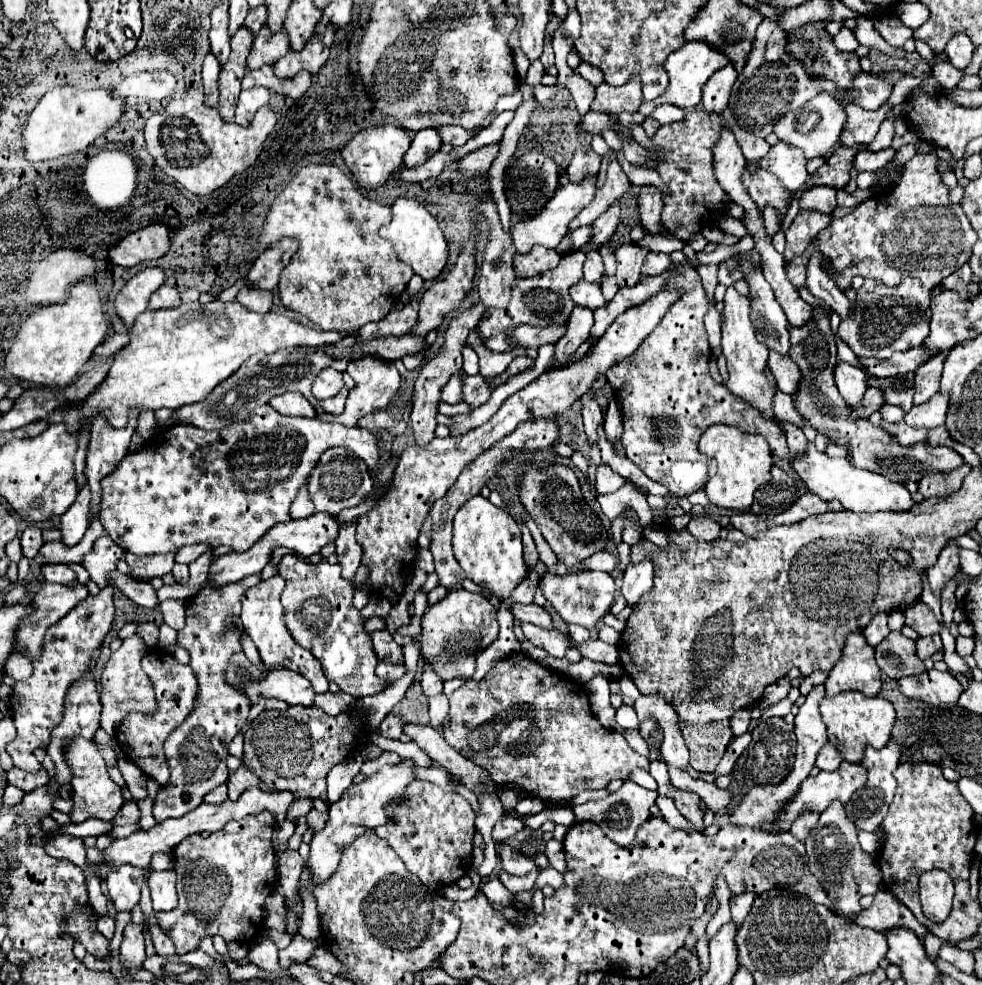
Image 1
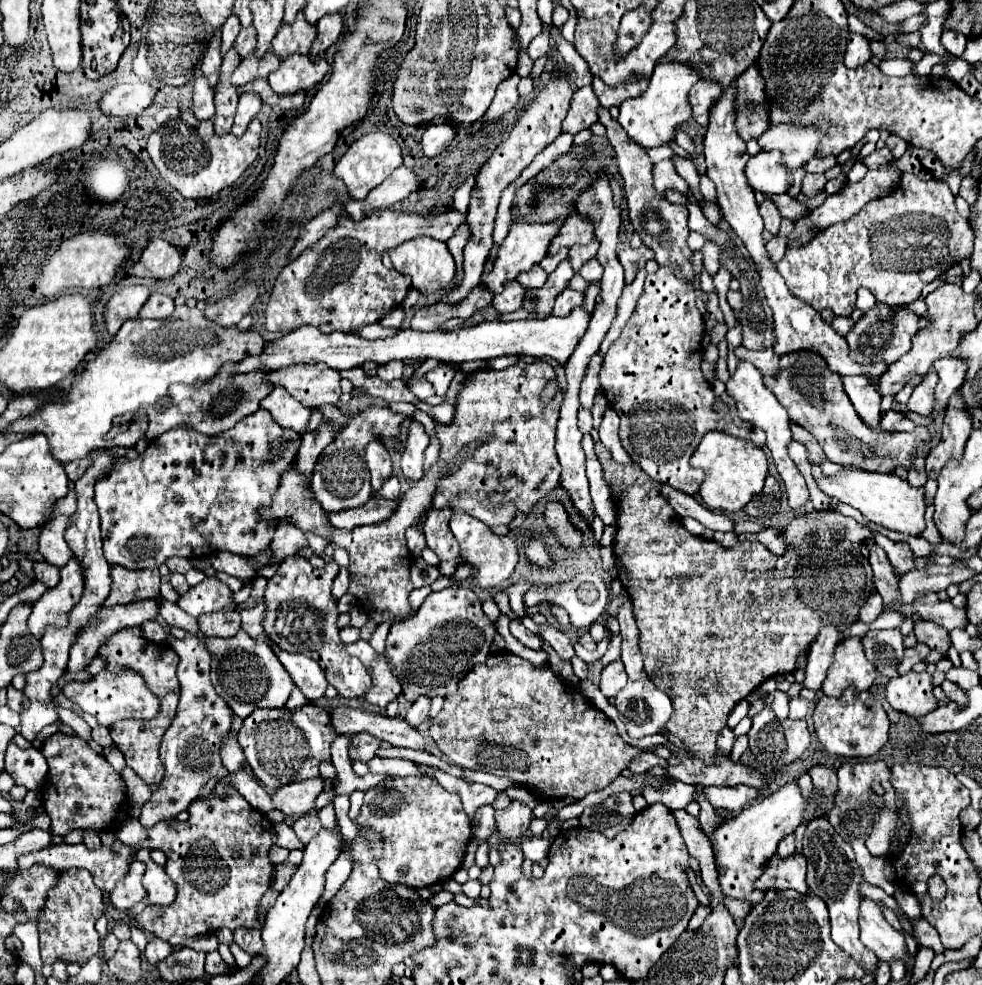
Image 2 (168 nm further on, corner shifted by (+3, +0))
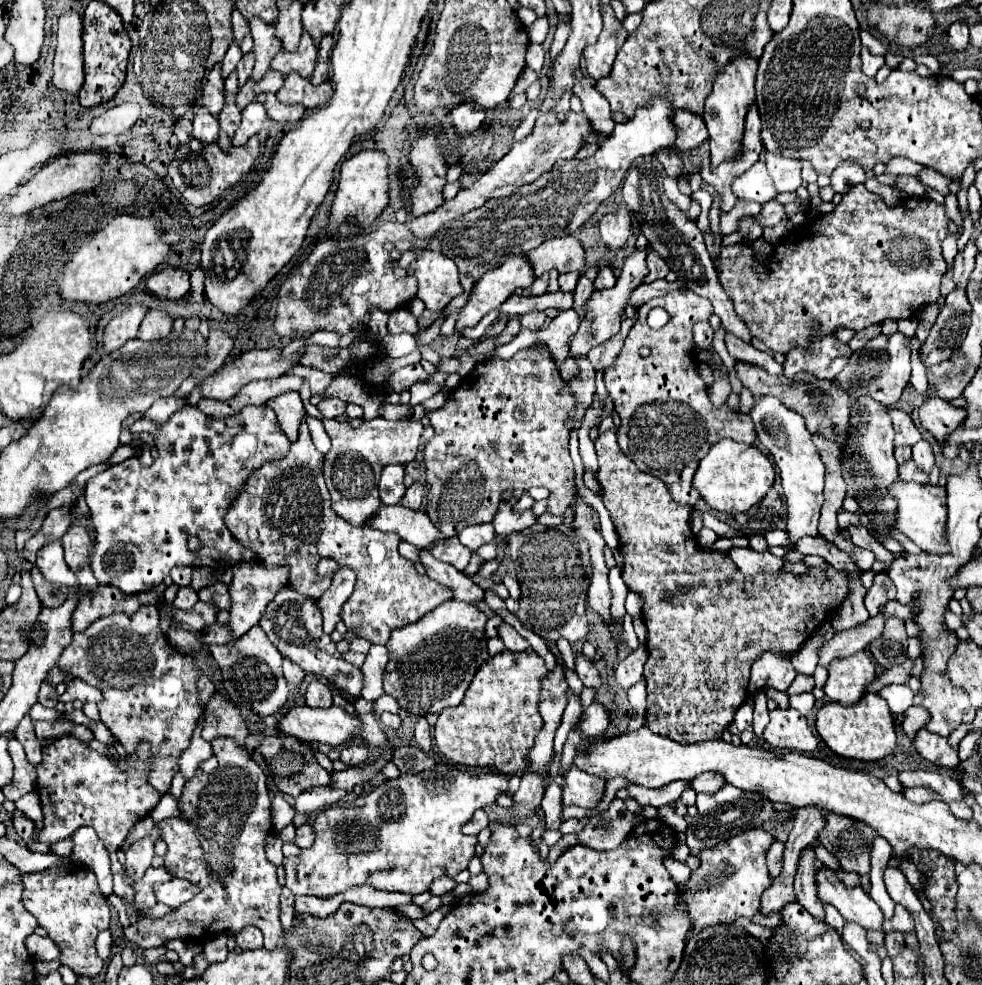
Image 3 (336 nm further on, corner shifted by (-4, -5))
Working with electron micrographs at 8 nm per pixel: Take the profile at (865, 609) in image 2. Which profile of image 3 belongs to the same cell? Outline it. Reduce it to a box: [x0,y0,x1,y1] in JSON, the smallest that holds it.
[865,574,895,616]

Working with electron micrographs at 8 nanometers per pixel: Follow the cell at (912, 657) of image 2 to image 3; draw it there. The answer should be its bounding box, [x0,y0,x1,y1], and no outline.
[867,660,913,692]

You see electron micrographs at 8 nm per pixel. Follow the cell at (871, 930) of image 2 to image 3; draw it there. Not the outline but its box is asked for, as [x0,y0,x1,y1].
[817,866,883,932]

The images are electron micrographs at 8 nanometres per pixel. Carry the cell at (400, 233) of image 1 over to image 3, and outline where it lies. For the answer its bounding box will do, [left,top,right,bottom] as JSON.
[411,250,463,312]

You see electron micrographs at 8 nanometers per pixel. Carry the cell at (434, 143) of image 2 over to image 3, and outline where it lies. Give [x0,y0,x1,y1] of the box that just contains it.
[449,102,485,138]

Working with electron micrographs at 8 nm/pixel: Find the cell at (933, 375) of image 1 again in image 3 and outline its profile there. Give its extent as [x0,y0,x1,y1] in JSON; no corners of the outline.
[919,398,965,442]

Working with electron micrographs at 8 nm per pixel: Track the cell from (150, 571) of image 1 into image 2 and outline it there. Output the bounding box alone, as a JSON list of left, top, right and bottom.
[102,567,160,607]

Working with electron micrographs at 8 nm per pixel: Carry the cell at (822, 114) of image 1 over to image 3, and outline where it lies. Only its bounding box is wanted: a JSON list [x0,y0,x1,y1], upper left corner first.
[765,152,801,192]

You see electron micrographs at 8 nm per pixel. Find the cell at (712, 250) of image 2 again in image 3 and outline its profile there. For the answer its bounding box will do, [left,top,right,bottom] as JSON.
[719,184,951,354]

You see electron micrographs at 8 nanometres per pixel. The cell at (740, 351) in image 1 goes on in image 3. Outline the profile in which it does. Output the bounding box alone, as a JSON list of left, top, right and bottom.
[749,396,825,540]

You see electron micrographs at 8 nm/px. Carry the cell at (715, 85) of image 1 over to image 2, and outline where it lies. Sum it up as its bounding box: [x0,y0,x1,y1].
[688,81,722,127]

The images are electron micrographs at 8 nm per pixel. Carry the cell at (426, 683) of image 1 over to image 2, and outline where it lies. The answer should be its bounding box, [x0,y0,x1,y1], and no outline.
[406,697,430,729]

